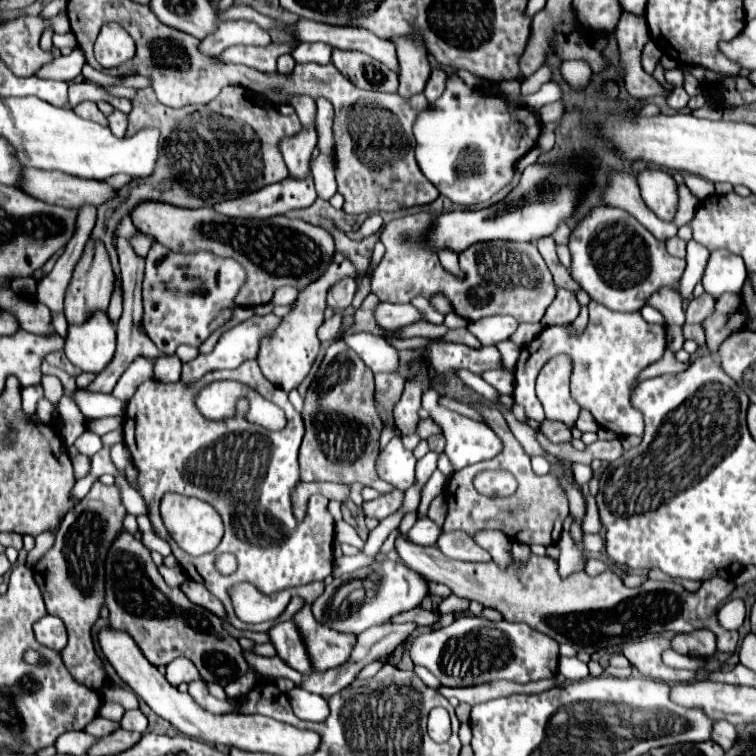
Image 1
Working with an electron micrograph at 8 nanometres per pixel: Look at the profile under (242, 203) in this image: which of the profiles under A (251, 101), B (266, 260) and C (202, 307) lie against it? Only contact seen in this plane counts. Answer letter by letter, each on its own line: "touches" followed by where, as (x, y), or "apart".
A: touches (250, 192)
B: touches (246, 218)
C: apart

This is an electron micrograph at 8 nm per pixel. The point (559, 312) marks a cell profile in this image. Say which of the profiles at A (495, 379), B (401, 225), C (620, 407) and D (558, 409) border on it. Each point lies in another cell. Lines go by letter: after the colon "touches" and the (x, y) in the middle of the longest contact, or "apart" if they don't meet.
A: apart
B: touches (549, 305)
C: touches (555, 325)
D: apart

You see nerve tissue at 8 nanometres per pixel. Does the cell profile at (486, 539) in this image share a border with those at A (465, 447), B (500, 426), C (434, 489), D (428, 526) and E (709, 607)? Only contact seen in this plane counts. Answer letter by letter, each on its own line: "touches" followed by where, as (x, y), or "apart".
A: apart
B: touches (496, 529)
C: apart
D: apart
E: touches (500, 565)

